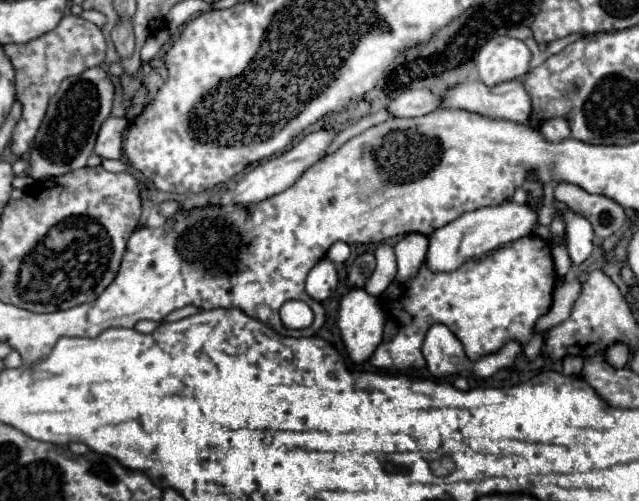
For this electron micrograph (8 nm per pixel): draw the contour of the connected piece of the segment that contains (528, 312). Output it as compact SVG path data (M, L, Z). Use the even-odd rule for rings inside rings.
M525 236L521 240L515 240L479 260L463 262L453 272L433 272L423 262L419 266L419 272L403 284L403 292L399 298L391 302L391 298L379 296L379 304L383 312L387 314L389 320L395 320L397 324L397 334L375 350L371 364L379 370L407 370L407 368L423 370L425 362L421 354L421 344L427 330L433 324L445 324L453 334L457 334L471 362L477 362L487 354L499 352L511 340L525 346L534 335L537 320L543 314L547 314L551 308L556 275L553 256L551 256L551 244L541 236Z

